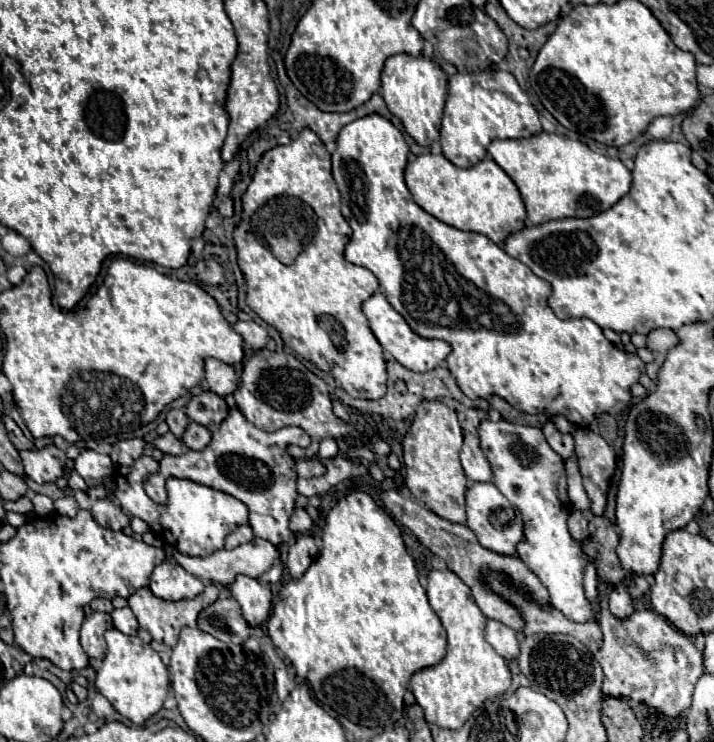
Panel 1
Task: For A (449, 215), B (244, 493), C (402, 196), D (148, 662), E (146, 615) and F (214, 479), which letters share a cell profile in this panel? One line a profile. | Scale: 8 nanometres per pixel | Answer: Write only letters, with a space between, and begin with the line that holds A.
A
B F
C
D
E

